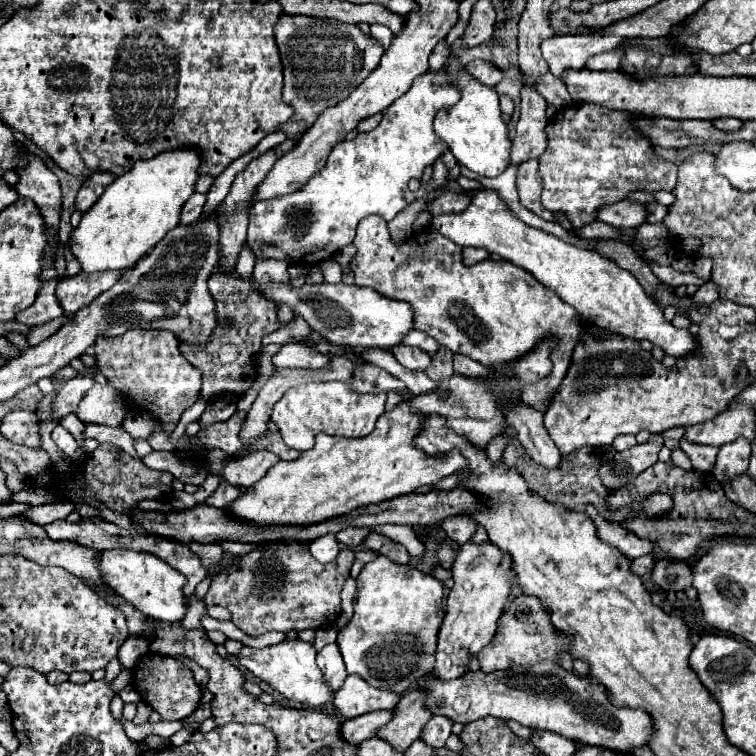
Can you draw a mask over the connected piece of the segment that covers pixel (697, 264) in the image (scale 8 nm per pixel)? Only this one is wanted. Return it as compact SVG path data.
M696 258L694 260L694 274L702 276L702 278L710 278L710 266L712 266L712 258Z

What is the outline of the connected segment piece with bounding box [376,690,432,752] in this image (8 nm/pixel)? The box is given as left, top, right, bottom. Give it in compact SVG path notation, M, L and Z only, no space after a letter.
M406 692L392 712L392 720L378 728L376 738L388 742L396 752L404 752L410 742L418 740L422 726L432 718L424 708L424 692Z

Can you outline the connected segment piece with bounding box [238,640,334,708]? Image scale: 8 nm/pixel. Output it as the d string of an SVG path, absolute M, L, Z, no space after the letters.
M290 640L276 646L266 646L262 650L244 646L238 654L238 662L246 670L250 670L258 680L266 682L270 688L278 690L288 700L302 702L312 708L322 708L334 698L334 690L326 684L322 670L316 666L316 650L308 642Z

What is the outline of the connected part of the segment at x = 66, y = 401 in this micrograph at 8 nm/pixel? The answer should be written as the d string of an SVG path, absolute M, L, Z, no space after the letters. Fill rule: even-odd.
M78 376L78 378L68 380L58 392L54 392L54 398L52 398L52 420L60 422L68 414L76 412L78 402L86 394L86 390L92 388L92 386L94 386L94 380L90 376Z

